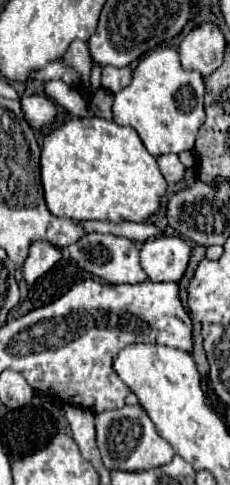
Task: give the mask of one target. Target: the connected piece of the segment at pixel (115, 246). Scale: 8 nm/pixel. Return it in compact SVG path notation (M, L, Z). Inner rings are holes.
M90 232L86 234L82 240L78 240L76 244L68 246L70 256L78 262L78 266L110 284L118 282L118 284L140 284L146 282L148 276L140 266L138 260L138 250L134 246L132 240L122 238L122 236L114 236L114 234L98 234L98 232Z

